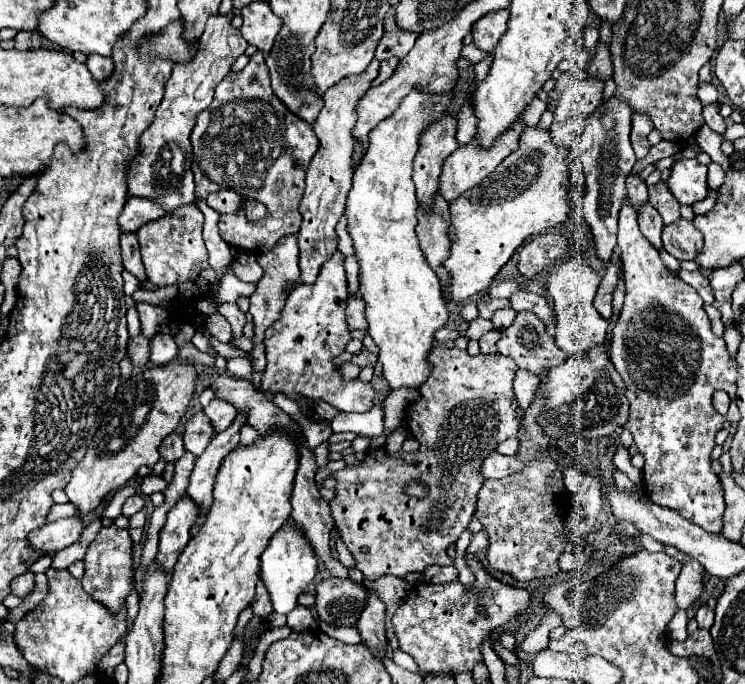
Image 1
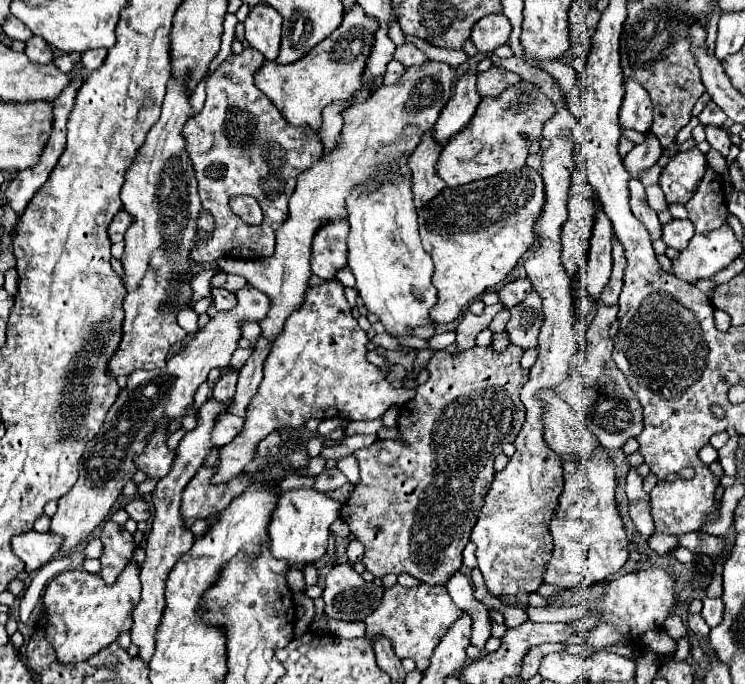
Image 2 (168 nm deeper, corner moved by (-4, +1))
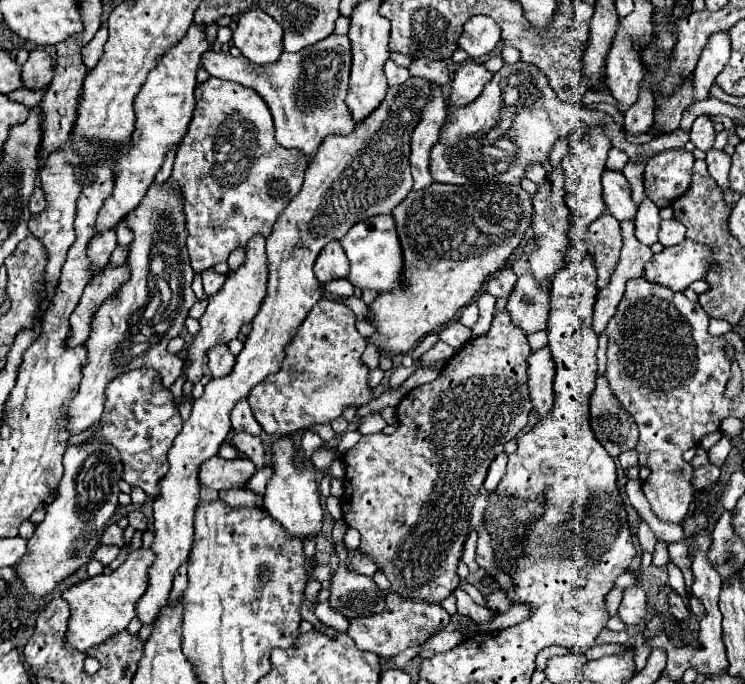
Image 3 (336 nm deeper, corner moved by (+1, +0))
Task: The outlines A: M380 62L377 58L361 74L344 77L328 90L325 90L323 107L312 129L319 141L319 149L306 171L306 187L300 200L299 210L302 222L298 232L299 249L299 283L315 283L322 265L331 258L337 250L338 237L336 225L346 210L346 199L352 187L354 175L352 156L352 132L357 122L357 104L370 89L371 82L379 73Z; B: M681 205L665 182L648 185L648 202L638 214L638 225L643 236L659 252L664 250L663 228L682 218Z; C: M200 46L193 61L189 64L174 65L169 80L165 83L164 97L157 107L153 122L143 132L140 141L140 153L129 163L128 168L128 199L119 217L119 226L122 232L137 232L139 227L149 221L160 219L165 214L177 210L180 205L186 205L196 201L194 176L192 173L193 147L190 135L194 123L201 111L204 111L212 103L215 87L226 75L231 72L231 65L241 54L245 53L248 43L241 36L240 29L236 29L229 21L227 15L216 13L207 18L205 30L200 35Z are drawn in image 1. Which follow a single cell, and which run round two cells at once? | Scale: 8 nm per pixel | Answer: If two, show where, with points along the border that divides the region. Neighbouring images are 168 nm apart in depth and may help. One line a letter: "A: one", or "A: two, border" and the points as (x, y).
A: one
B: two, border (648, 201), (661, 217), (664, 225)
C: two, border (128, 196), (150, 197), (166, 213)

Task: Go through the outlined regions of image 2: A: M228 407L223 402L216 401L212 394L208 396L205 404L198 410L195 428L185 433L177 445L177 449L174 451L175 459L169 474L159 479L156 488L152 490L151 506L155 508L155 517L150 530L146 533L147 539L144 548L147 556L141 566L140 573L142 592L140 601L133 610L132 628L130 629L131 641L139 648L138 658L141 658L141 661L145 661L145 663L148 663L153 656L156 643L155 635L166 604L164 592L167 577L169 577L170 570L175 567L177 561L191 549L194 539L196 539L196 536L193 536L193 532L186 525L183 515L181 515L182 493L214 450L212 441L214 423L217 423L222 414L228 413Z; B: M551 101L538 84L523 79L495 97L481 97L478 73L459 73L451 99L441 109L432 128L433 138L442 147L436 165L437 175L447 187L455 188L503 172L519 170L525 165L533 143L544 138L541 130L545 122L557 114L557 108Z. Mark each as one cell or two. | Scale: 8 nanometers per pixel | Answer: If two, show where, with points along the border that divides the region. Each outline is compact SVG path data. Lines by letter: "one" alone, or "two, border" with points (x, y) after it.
A: one
B: two, border (482, 97), (468, 123), (441, 146)

